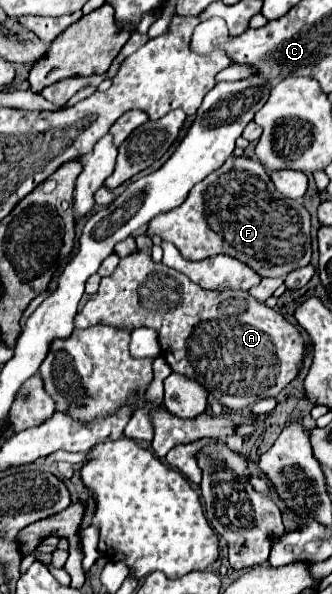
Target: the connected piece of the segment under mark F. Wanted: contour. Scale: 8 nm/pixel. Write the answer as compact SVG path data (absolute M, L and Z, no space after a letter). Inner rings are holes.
M230 156L218 170L198 182L188 198L174 210L162 212L152 218L148 224L148 236L160 236L162 240L172 242L184 258L202 260L214 254L226 254L236 260L242 260L252 270L264 276L286 276L296 268L302 268L310 262L312 256L312 236L310 236L310 214L300 200L290 200L276 192L270 176L258 160L246 156Z

